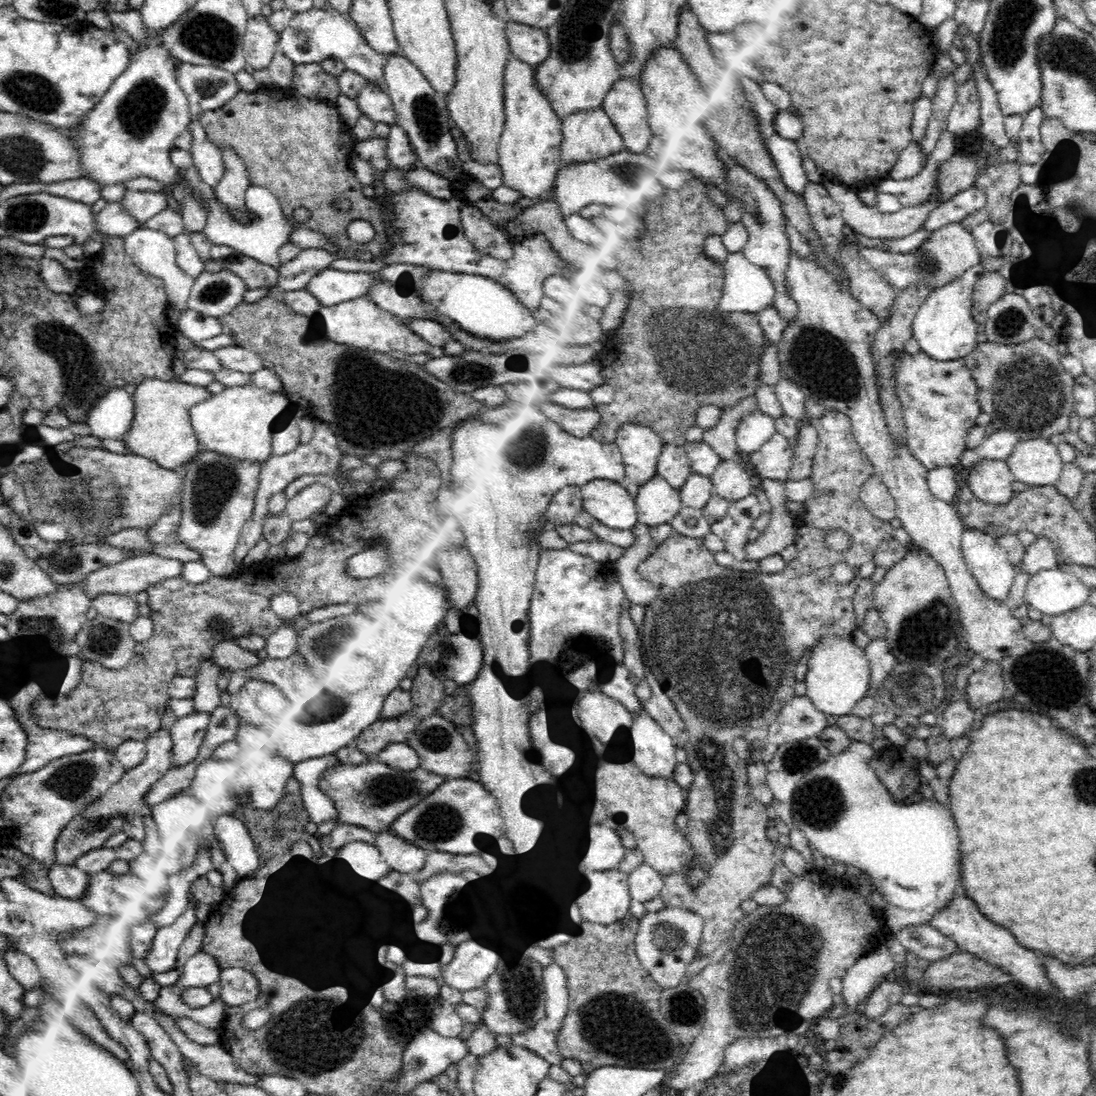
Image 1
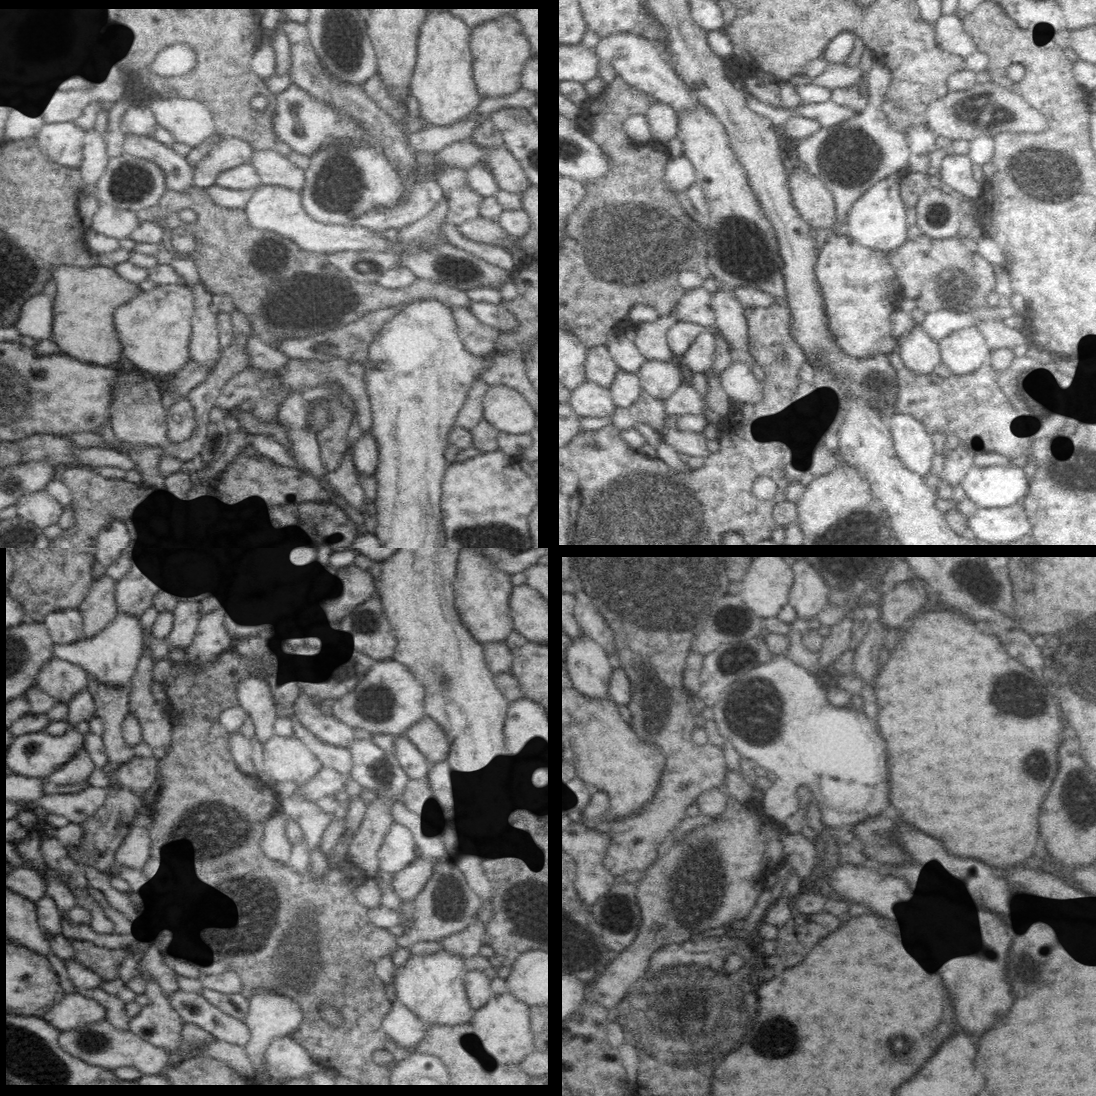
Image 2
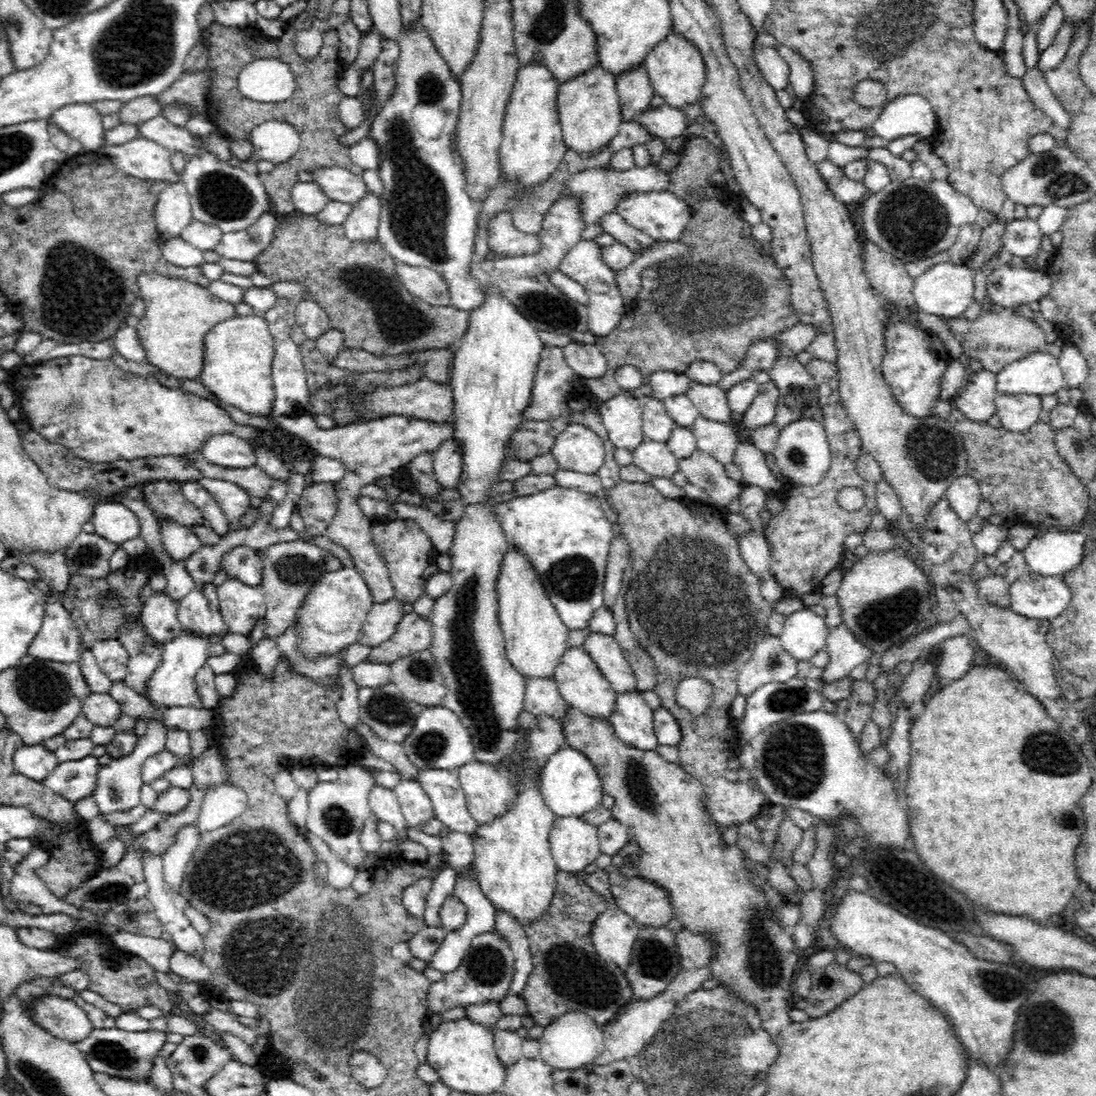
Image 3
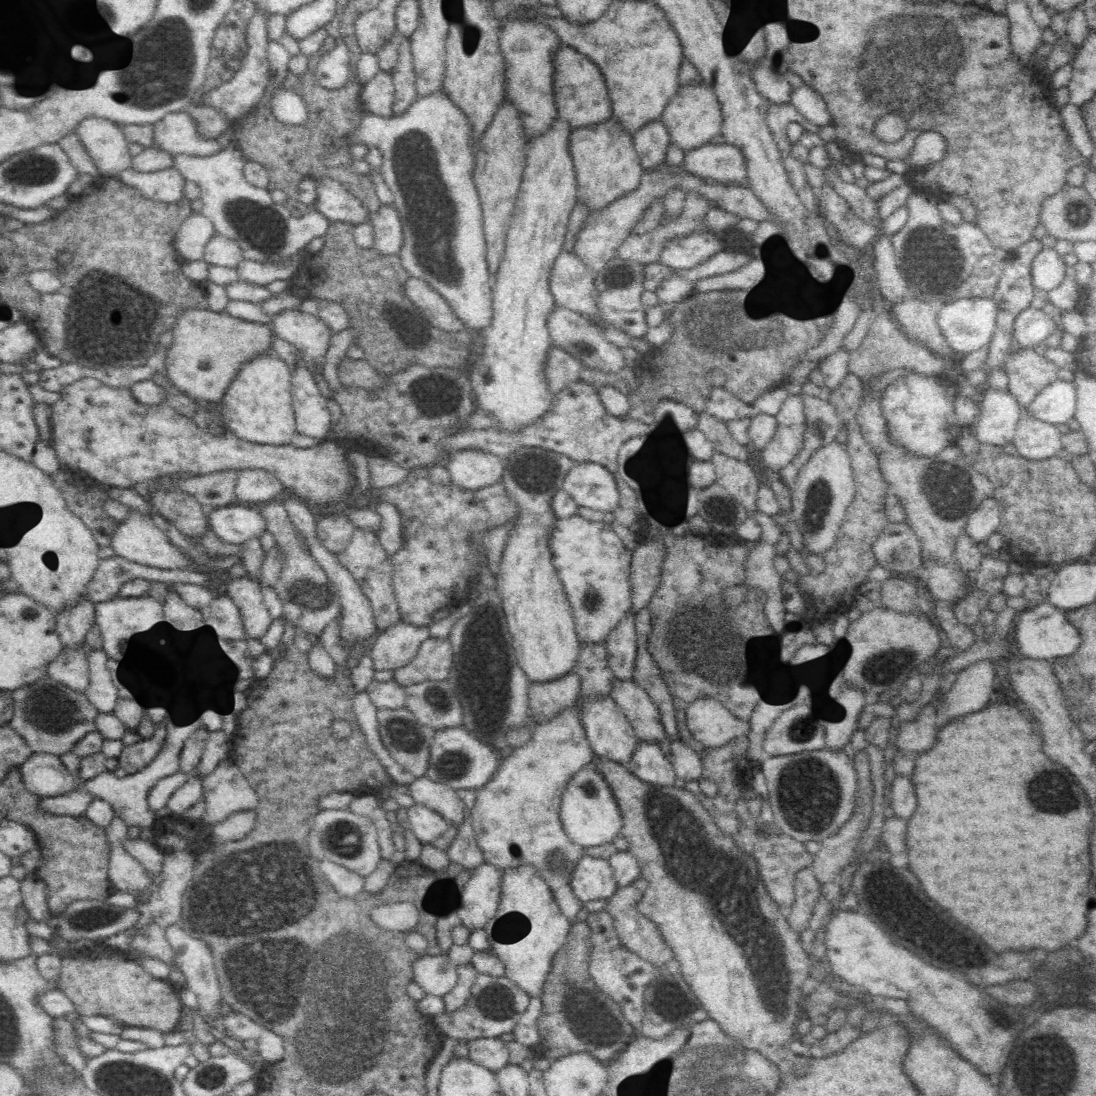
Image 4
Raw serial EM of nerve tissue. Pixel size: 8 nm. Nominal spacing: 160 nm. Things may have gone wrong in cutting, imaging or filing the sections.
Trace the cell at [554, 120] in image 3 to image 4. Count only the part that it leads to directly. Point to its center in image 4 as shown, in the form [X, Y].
[510, 384]

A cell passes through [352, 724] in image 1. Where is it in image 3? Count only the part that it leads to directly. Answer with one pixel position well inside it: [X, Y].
[330, 619]

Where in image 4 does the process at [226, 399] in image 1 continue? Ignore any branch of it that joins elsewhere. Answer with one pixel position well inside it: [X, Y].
[258, 407]

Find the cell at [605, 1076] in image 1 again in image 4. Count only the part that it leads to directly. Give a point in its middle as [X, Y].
[575, 1080]

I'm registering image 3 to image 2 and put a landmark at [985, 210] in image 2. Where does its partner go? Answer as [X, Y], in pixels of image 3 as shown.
[1046, 278]

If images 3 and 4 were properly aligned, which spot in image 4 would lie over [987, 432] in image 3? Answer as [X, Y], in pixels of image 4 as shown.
[1003, 467]

